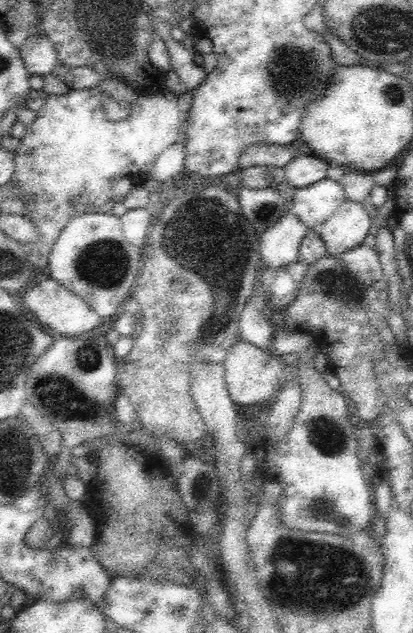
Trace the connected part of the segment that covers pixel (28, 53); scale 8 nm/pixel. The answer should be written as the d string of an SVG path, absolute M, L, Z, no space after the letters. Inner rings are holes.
M28 35L19 53L31 76L48 75L59 65L57 51L46 35Z

